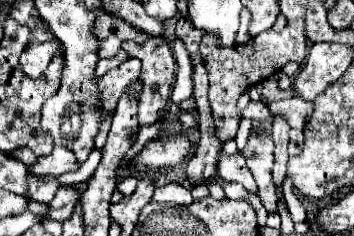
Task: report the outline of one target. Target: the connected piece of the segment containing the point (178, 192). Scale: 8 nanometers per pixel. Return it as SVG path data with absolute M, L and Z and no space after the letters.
M166 184L162 188L156 188L154 200L156 202L174 202L174 204L188 206L194 198L192 198L192 194L184 186L180 186L180 184Z

